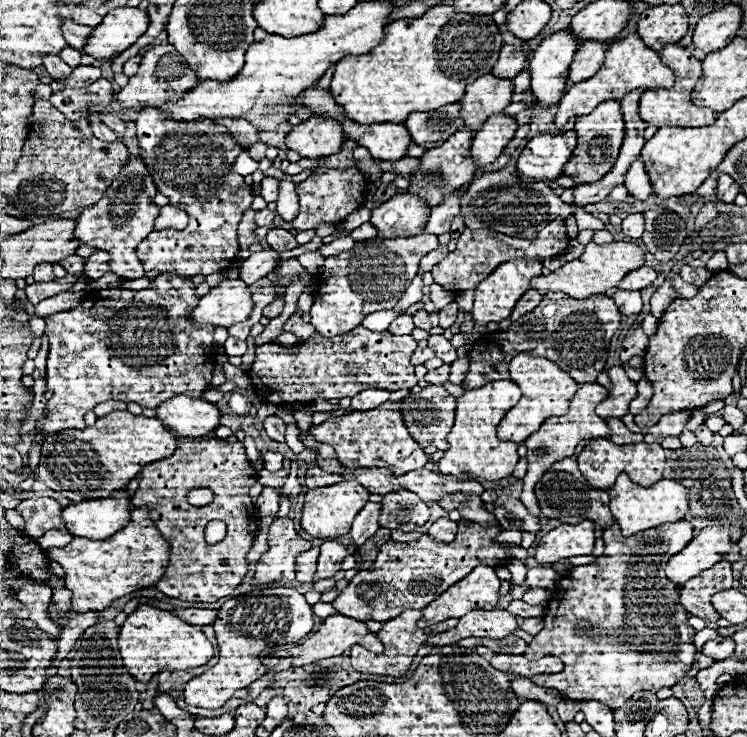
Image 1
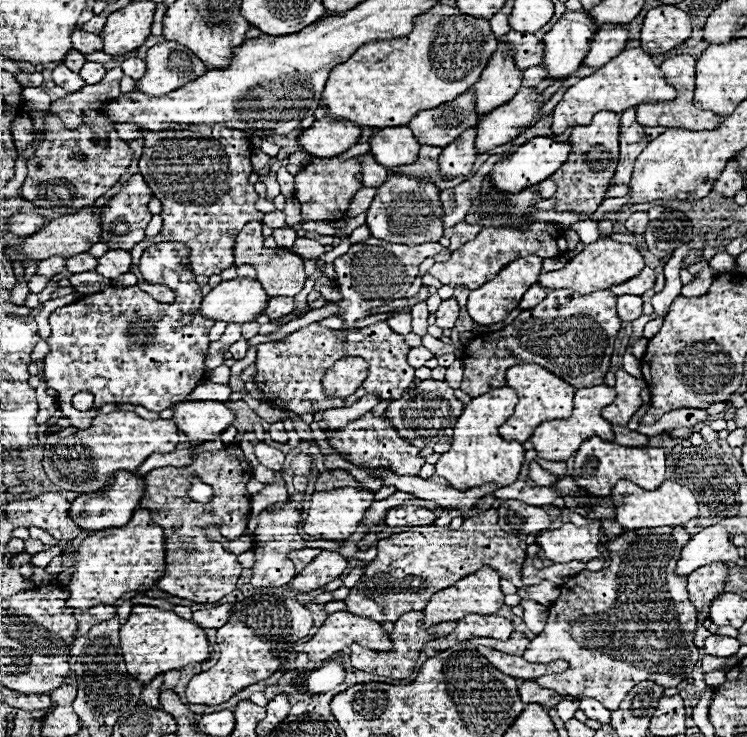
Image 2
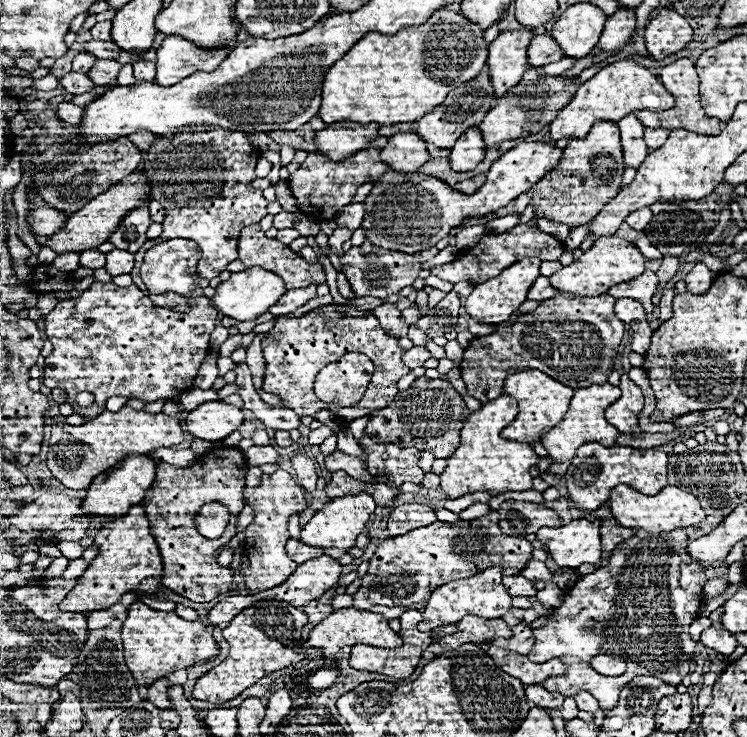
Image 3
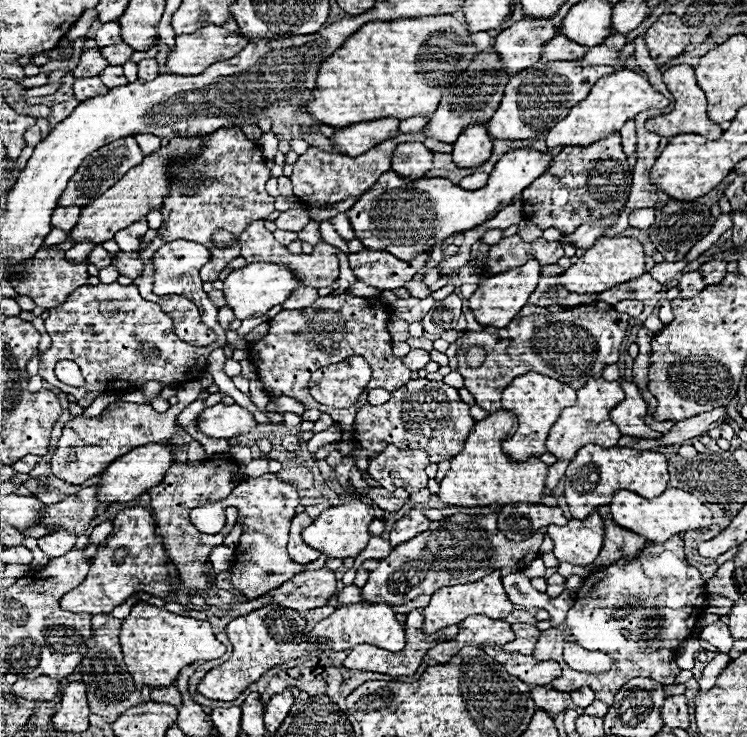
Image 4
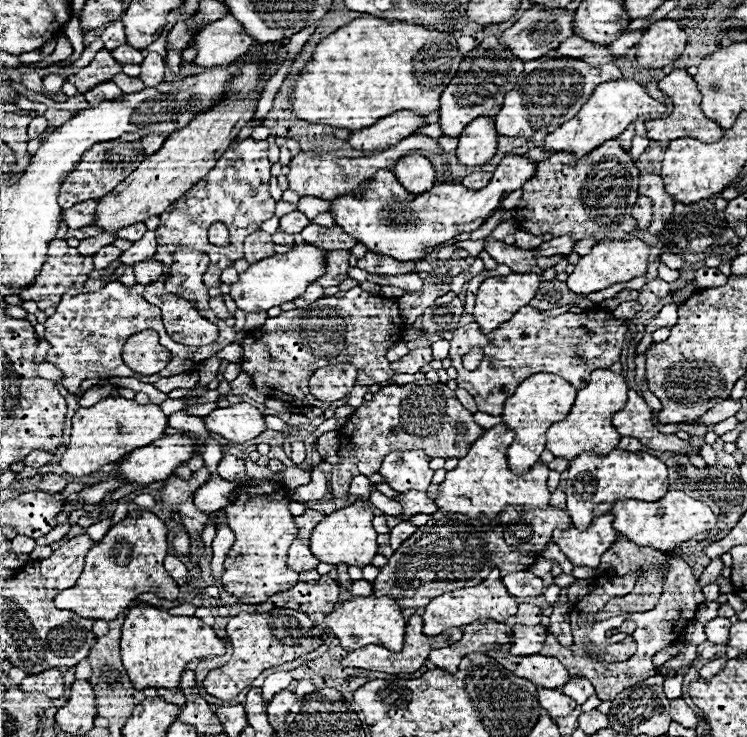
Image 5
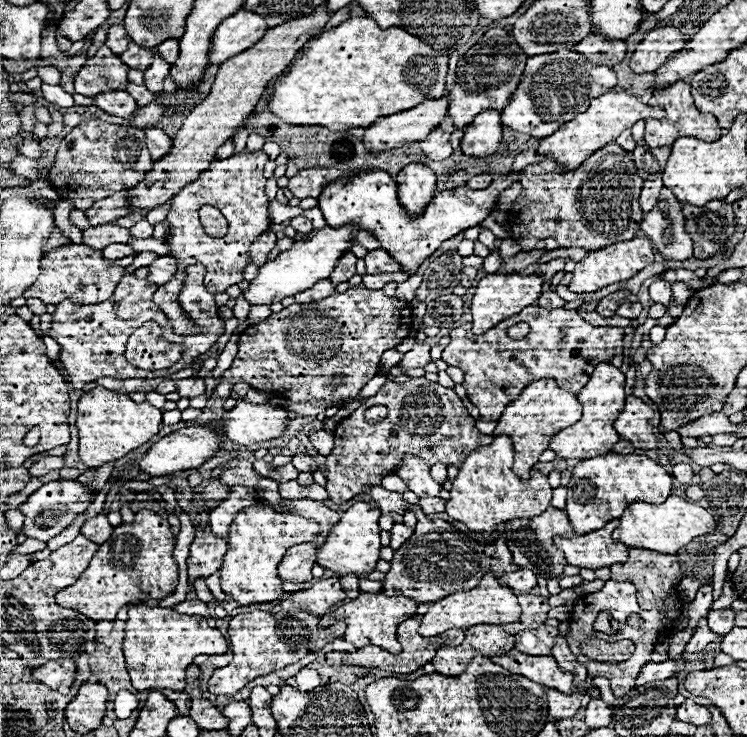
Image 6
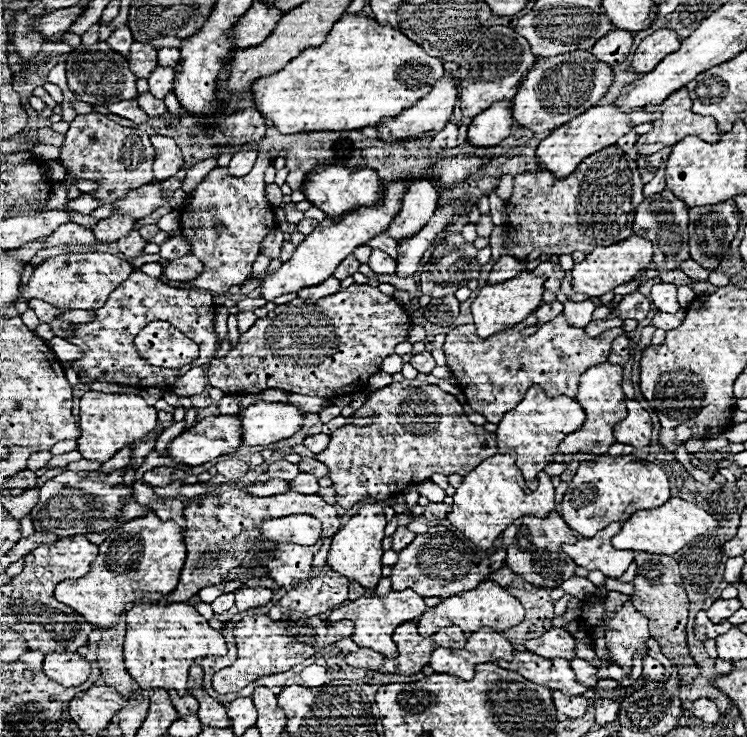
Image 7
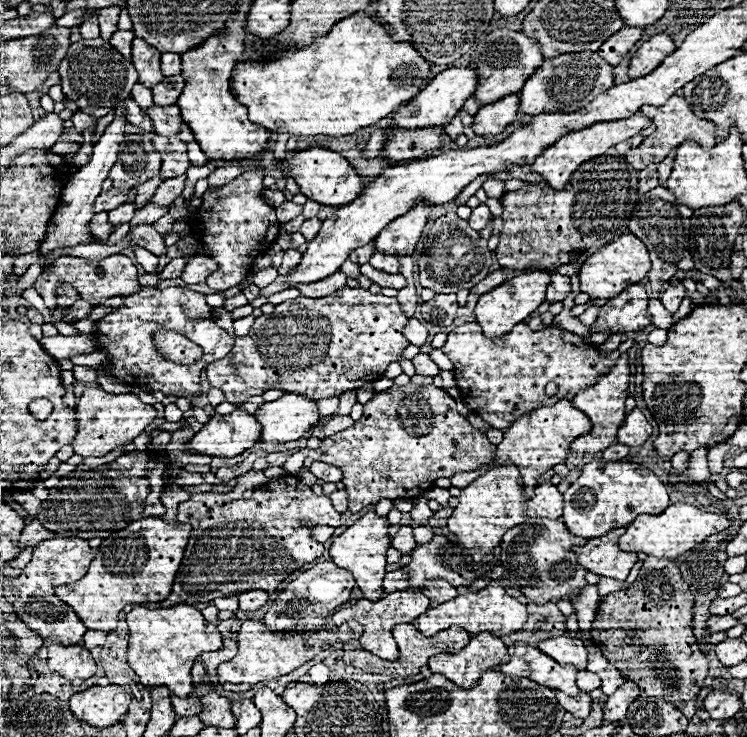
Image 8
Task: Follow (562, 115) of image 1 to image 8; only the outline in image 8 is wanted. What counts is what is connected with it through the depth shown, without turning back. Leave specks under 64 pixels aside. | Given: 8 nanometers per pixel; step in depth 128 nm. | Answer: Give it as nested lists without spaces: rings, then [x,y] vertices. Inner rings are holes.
[[[638,112],[638,114],[634,114],[634,116],[630,116],[630,118],[624,118],[624,120],[596,122],[596,124],[592,124],[592,126],[586,126],[586,128],[580,128],[580,130],[572,130],[572,132],[564,134],[560,140],[556,140],[554,144],[550,144],[546,150],[542,150],[542,154],[534,158],[532,170],[538,172],[538,174],[542,174],[544,180],[546,180],[552,188],[562,188],[562,186],[570,180],[570,176],[574,174],[574,170],[576,170],[582,162],[606,154],[606,150],[608,150],[610,146],[616,146],[618,142],[628,140],[630,136],[634,136],[634,134],[638,134],[640,130],[648,128],[650,124],[652,124],[652,120],[646,118],[646,116],[642,116],[642,114]]]

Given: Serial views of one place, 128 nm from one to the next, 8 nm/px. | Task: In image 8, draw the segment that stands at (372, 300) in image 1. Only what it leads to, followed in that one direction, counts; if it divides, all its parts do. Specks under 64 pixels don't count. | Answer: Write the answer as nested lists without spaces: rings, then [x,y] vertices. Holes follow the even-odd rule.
[[[374,252],[370,258],[370,264],[386,274],[398,274],[400,272],[400,262],[392,256],[392,254],[382,254],[382,252]]]

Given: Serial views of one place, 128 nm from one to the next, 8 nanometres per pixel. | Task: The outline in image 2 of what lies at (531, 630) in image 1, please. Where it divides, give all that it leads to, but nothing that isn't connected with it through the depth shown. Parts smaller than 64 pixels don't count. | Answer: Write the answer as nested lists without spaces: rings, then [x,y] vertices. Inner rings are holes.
[[[486,510],[478,516],[466,518],[464,524],[458,530],[444,530],[438,526],[414,526],[408,532],[392,534],[384,540],[378,540],[378,556],[366,564],[362,578],[356,582],[354,588],[350,588],[348,598],[344,600],[346,610],[358,616],[366,616],[374,620],[374,602],[380,608],[398,608],[402,612],[410,610],[424,610],[426,602],[436,594],[438,590],[444,590],[446,586],[458,582],[458,578],[464,578],[466,574],[474,574],[474,570],[482,568],[484,564],[498,570],[502,578],[512,580],[517,588],[517,594],[521,597],[523,607],[523,621],[534,634],[540,634],[546,624],[548,607],[529,599],[522,582],[520,572],[526,558],[526,542],[520,542],[516,536],[506,534],[498,522],[496,522],[496,510]],[[404,568],[422,570],[418,574],[406,574]]]

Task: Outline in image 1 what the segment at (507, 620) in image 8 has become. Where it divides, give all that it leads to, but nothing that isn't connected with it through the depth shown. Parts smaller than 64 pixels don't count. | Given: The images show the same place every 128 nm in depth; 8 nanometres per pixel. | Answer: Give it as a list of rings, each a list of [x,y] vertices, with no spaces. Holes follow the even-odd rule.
[[[490,566],[474,568],[466,578],[450,586],[440,598],[430,602],[424,612],[428,624],[436,624],[448,618],[460,618],[470,610],[494,610],[498,602],[500,580]]]

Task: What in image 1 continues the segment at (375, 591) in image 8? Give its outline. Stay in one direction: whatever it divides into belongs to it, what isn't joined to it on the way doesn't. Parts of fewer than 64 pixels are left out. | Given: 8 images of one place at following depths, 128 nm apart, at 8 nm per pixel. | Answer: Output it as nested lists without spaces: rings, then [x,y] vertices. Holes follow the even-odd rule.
[[[344,480],[334,486],[322,486],[322,488],[308,490],[306,498],[304,498],[300,524],[310,536],[316,536],[316,538],[332,538],[332,536],[348,534],[352,520],[364,508],[364,504],[368,502],[368,496],[370,496],[370,492],[352,480]]]

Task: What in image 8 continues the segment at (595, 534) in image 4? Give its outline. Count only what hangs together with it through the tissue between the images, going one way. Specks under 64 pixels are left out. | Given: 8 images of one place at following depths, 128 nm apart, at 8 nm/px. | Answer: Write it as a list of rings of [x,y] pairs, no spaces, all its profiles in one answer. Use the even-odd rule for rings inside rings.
[[[614,528],[600,538],[590,538],[586,546],[574,546],[572,550],[578,554],[578,562],[598,574],[624,582],[630,568],[636,564],[636,554],[624,554],[618,550],[618,538],[624,534],[624,528]]]

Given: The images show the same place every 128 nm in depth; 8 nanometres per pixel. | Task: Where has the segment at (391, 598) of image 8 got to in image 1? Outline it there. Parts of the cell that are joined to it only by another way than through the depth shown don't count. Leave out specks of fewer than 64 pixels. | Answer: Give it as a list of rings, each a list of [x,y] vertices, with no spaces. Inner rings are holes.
[[[334,614],[334,616],[326,618],[322,622],[320,630],[316,634],[312,634],[304,644],[292,646],[292,650],[290,650],[292,666],[300,668],[306,664],[320,662],[324,658],[342,656],[354,644],[360,644],[374,653],[381,654],[384,646],[376,637],[374,642],[373,639],[361,642],[366,634],[370,634],[370,630],[366,628],[364,622],[346,618],[342,614]]]

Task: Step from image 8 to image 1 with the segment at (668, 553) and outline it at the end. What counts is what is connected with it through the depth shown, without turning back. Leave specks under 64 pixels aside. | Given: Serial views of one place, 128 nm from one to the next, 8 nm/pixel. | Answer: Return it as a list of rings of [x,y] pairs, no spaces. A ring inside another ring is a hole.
[[[620,474],[616,484],[608,490],[608,494],[610,494],[610,512],[620,524],[624,536],[634,536],[642,530],[656,528],[666,522],[678,522],[688,512],[688,490],[682,484],[666,478],[658,480],[650,488],[644,488],[640,484],[634,484],[626,474]]]

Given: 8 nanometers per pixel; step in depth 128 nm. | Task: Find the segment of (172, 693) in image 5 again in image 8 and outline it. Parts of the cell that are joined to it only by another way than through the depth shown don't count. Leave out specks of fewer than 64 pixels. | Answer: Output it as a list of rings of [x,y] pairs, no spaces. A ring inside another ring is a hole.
[[[171,694],[171,703],[178,717],[196,716],[202,710],[200,700],[196,696],[180,698],[176,694]]]

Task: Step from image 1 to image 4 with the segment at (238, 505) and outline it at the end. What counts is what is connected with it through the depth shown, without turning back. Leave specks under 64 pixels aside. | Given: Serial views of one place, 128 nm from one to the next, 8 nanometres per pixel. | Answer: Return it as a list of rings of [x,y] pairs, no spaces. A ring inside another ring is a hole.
[[[220,454],[214,458],[204,460],[202,464],[190,466],[190,464],[172,464],[170,470],[166,470],[164,480],[150,488],[150,512],[156,520],[156,534],[162,538],[162,546],[170,558],[170,562],[174,564],[180,584],[186,586],[190,592],[206,592],[210,588],[216,586],[216,580],[212,580],[204,568],[208,562],[208,554],[214,546],[220,546],[224,542],[224,538],[230,534],[232,526],[238,520],[238,510],[230,508],[226,510],[226,526],[220,534],[208,536],[202,534],[194,528],[194,524],[190,522],[190,510],[204,506],[206,502],[214,502],[214,500],[222,500],[226,498],[234,486],[238,486],[240,480],[236,480],[236,460],[228,454]]]

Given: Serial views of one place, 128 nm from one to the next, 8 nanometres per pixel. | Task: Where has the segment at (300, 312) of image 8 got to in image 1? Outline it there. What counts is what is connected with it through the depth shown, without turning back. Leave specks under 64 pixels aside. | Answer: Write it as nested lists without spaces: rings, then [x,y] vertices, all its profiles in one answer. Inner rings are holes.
[[[362,326],[334,336],[322,338],[316,334],[314,340],[302,340],[290,348],[278,344],[262,344],[256,348],[256,360],[248,372],[252,386],[264,402],[278,407],[287,406],[298,410],[314,404],[320,396],[324,400],[352,398],[368,388],[400,390],[414,388],[416,376],[410,364],[410,354],[416,350],[416,340],[412,336],[394,336],[390,332],[372,332]],[[326,376],[344,378],[344,382],[326,382]]]

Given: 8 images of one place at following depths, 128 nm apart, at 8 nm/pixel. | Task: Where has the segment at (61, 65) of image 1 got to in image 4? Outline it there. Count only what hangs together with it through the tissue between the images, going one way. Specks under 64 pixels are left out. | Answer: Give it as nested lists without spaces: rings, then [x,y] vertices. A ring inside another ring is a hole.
[[[94,76],[94,78],[76,78],[76,82],[72,84],[72,90],[74,90],[74,96],[82,100],[82,98],[94,98],[94,94],[106,94],[108,88],[100,82],[98,76]]]

